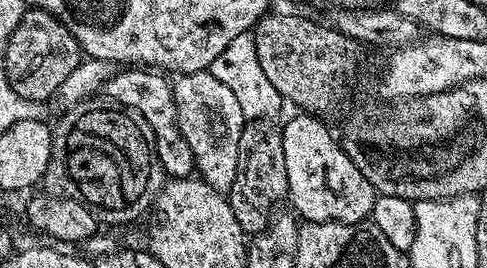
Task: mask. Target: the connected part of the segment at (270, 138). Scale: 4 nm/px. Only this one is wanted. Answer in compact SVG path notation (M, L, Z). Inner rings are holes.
M265 118L248 121L241 132L237 176L229 191L229 201L237 224L241 224L247 236L261 233L273 217L274 206L288 197L283 132L275 124Z

